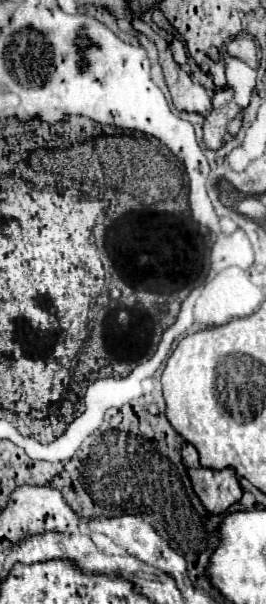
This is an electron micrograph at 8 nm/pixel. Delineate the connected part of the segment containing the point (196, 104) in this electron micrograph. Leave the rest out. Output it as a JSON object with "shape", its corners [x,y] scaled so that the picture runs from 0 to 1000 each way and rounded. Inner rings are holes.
{"shape":[[[504,30],[496,40],[504,40],[511,53],[549,56],[586,73],[594,89],[602,89],[602,106],[617,116],[617,129],[624,129],[624,139],[654,162],[654,175],[692,185],[744,185],[744,189],[774,192],[774,185],[789,185],[789,179],[797,179],[797,152],[782,152],[767,142],[722,136],[714,123],[692,119],[669,103],[654,103],[632,70],[602,56],[586,56],[549,36],[534,36],[526,30]]]}

